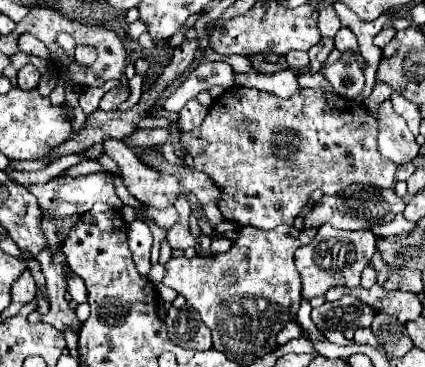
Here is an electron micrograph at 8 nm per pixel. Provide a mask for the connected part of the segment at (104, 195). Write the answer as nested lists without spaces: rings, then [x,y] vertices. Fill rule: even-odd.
[[[98,171],[98,173],[90,173],[90,175],[78,175],[78,177],[70,177],[70,175],[62,175],[62,177],[54,177],[48,183],[42,185],[30,185],[28,187],[32,195],[36,195],[38,205],[42,211],[52,213],[56,217],[68,217],[74,213],[86,213],[92,209],[94,203],[102,201],[114,209],[122,209],[122,203],[118,203],[118,195],[114,189],[114,179],[110,173]]]

